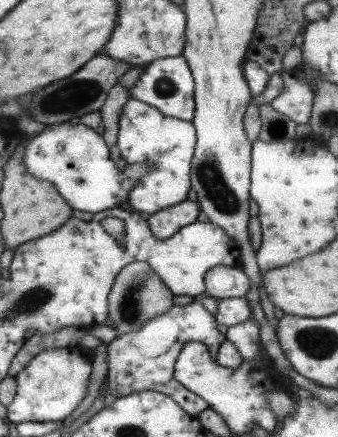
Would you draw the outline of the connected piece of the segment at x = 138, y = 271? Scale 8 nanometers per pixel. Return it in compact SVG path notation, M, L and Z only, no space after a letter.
M138 261L128 264L116 275L116 280L111 286L108 295L108 324L118 333L118 337L136 331L155 316L166 314L174 305L172 298L174 298L173 292L148 264Z

